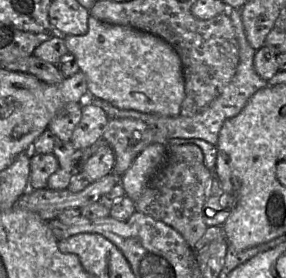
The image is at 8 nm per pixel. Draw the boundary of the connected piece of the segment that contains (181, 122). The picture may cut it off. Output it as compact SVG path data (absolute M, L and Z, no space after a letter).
M238 29L238 34L235 35L239 46L239 61L234 76L222 92L209 105L193 115L182 116L178 114L174 117L168 117L159 114L141 113L135 110L122 110L114 107L106 101L94 98L90 93L83 95L79 104L81 106L87 104L98 106L104 110L109 119L133 118L142 120L149 126L159 129L169 138L197 138L216 146L219 131L223 123L227 119L239 114L252 95L268 85L268 82L263 80L254 69L253 59L255 50L248 43L244 29Z

